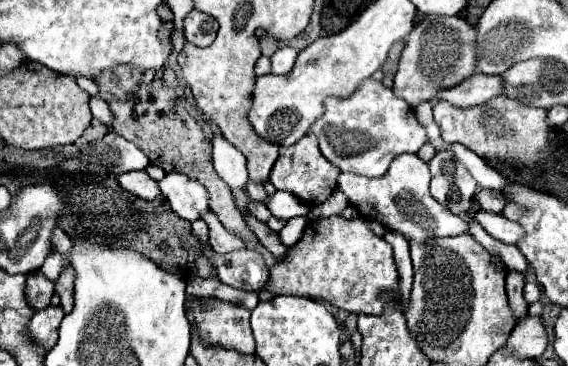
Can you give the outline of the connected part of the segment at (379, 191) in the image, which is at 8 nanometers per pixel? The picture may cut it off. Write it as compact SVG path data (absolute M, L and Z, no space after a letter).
M401 154L393 158L389 170L379 178L363 178L355 174L341 174L337 188L347 196L349 204L359 210L365 220L377 220L387 230L403 234L407 240L427 240L439 236L459 236L467 232L467 222L449 214L429 194L429 168L415 154Z

